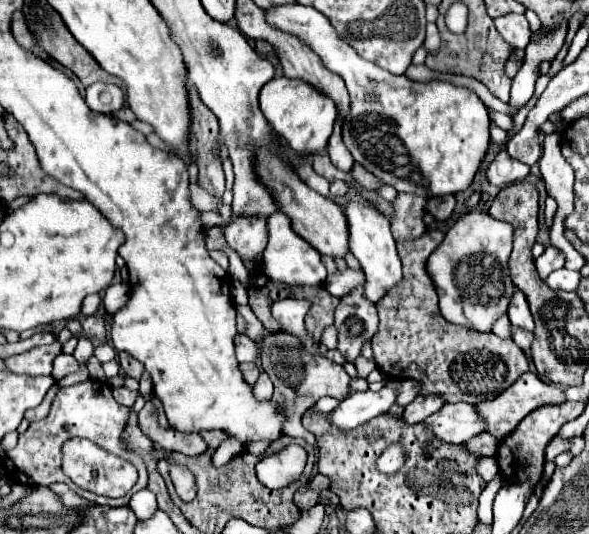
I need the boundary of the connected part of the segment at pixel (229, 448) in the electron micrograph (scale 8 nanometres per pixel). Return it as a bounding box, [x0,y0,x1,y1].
[212,438,248,468]

